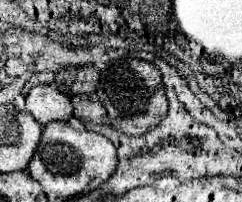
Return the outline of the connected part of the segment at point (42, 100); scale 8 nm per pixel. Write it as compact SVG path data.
M36 85L26 95L26 109L40 125L50 121L70 121L74 115L72 101L52 85Z

